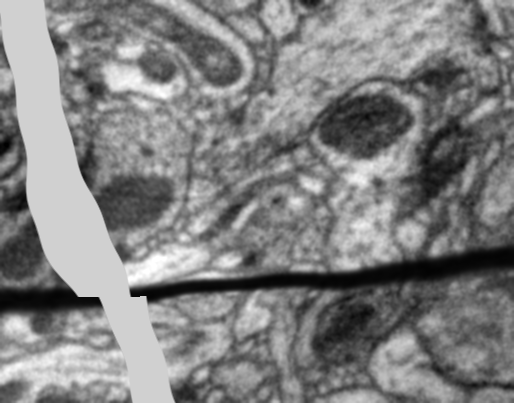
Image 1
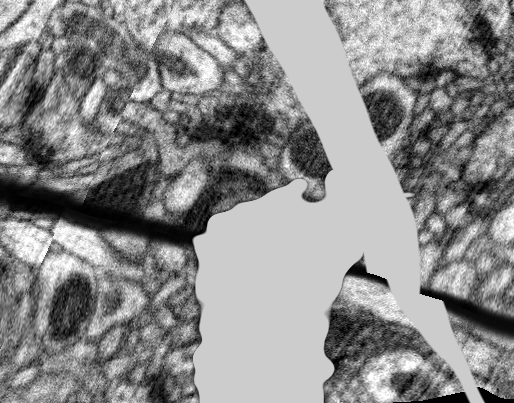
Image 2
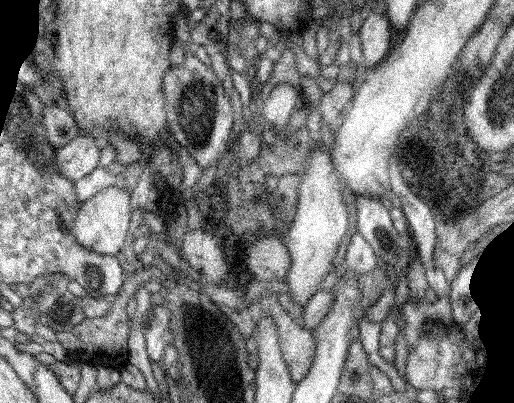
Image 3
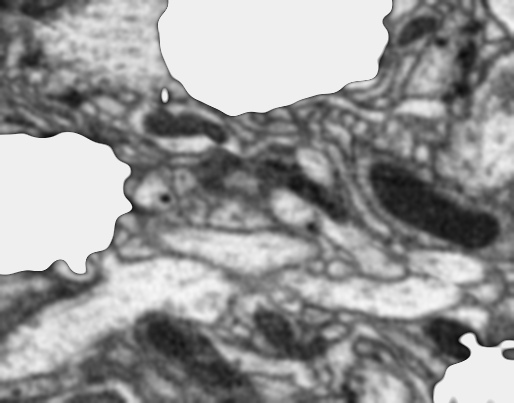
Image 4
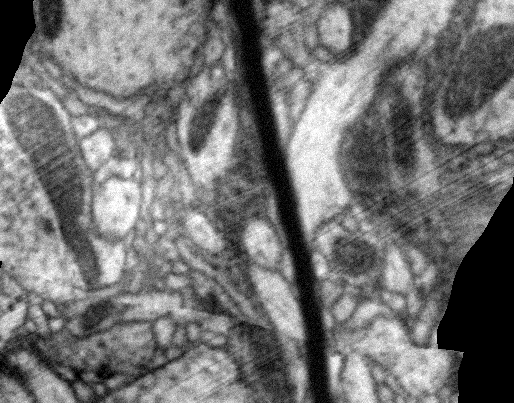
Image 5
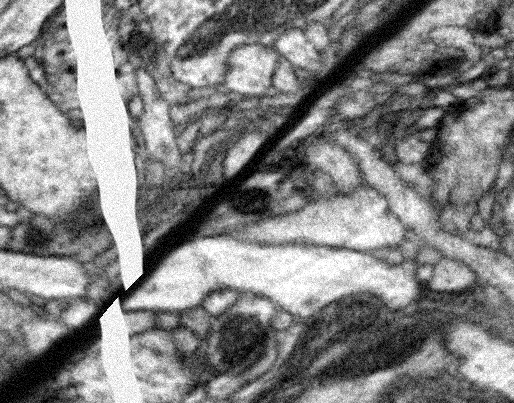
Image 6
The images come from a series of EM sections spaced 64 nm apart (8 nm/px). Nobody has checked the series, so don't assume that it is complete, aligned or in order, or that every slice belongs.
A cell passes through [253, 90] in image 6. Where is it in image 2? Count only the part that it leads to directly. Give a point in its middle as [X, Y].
[184, 67]

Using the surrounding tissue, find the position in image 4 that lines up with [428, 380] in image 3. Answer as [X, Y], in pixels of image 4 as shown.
[403, 402]

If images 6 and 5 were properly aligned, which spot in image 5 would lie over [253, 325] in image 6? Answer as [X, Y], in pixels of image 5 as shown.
[346, 246]

